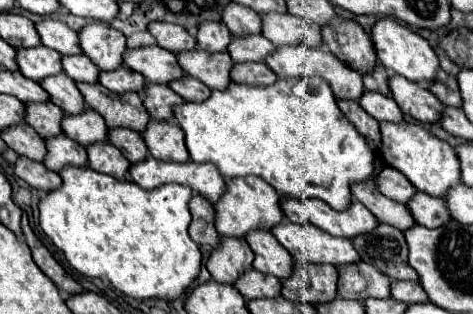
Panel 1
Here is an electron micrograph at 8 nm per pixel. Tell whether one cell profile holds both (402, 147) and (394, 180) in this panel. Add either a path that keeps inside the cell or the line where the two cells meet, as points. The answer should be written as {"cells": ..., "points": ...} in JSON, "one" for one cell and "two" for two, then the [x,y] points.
{"cells":"two","points":[[386,166],[391,166],[401,171],[401,173],[403,173],[403,175],[405,175],[405,177],[407,177],[407,179],[417,188],[418,192]]}

